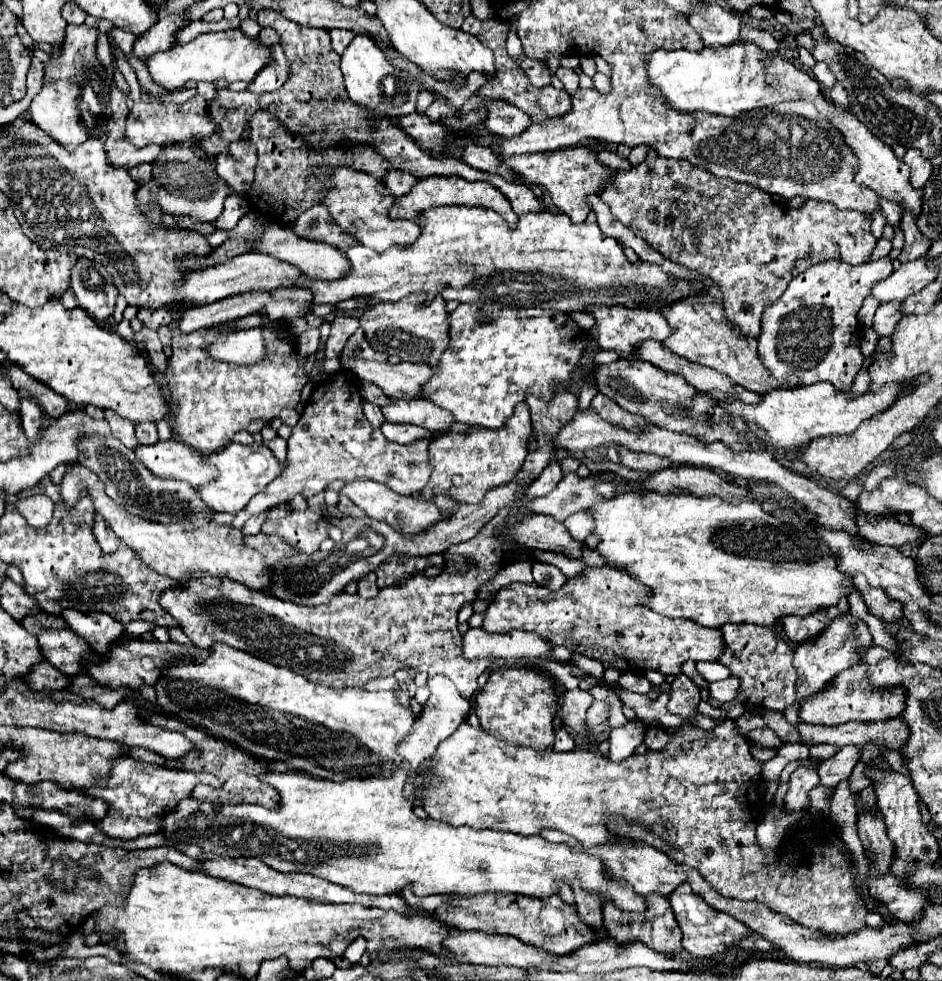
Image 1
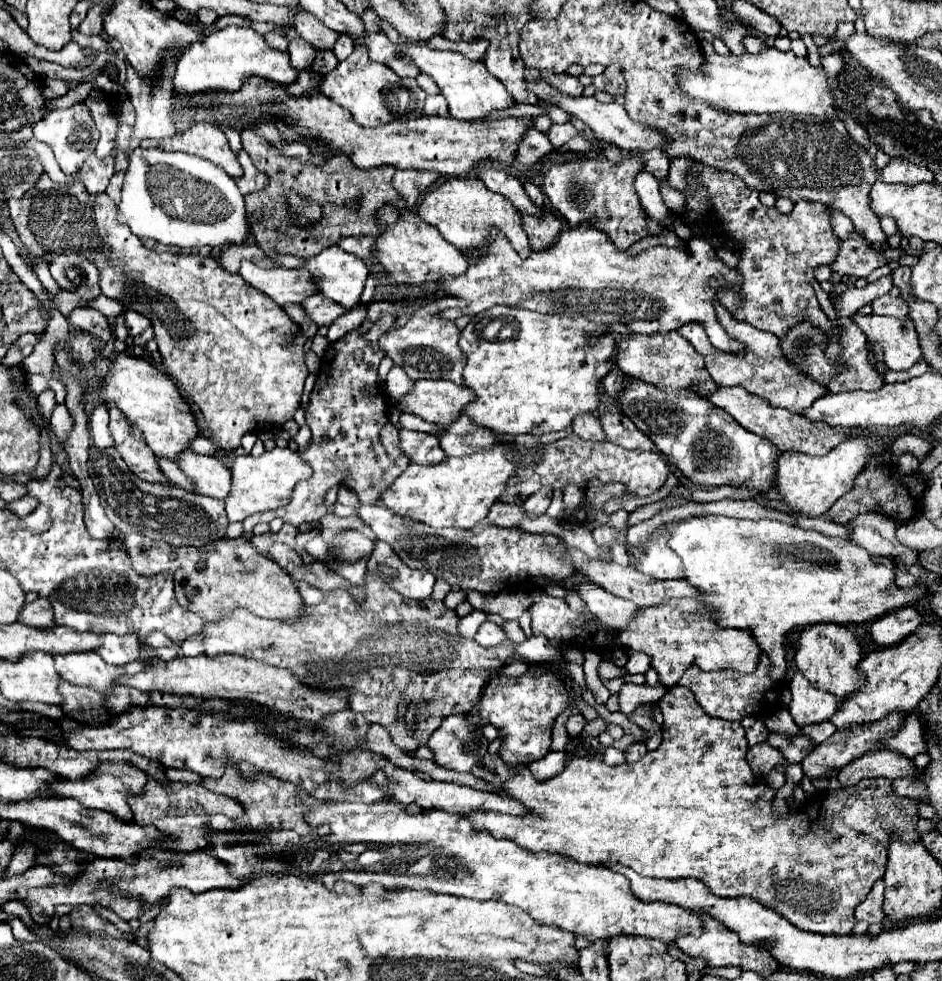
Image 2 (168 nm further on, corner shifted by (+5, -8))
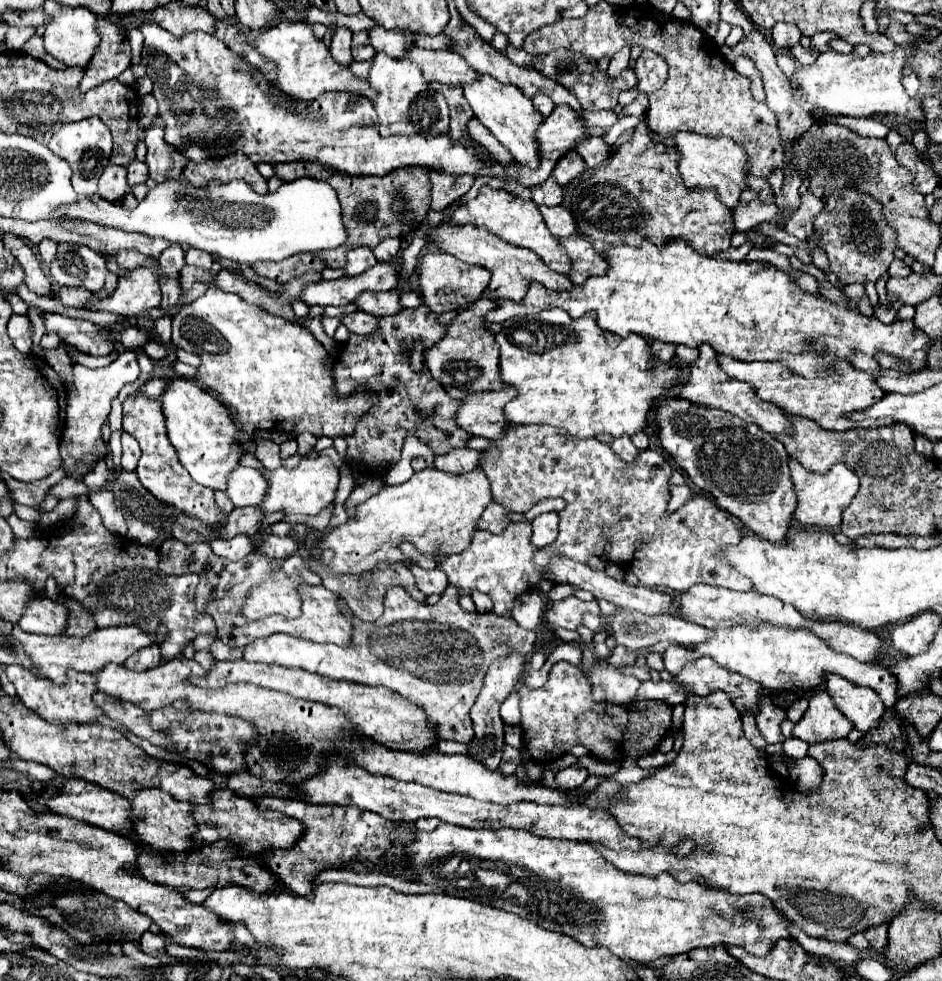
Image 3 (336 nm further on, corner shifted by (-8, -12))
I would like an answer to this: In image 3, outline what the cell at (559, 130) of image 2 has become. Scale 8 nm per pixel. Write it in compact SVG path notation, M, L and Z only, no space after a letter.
M588 136L580 142L576 152L584 158L588 168L594 168L594 166L600 166L606 160L606 156L610 154L610 146L598 136Z

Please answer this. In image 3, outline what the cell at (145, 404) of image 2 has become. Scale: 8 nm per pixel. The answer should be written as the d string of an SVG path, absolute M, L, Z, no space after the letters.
M168 378L166 388L160 396L160 404L162 404L162 412L166 418L166 430L168 430L168 438L172 442L172 446L178 452L178 460L180 464L190 472L192 480L208 486L208 488L220 488L226 490L226 476L230 474L230 470L234 470L238 466L238 458L242 456L242 448L240 448L240 440L236 436L236 424L232 422L228 410L214 400L212 394L208 394L206 390L202 390L194 380L186 380L186 378Z

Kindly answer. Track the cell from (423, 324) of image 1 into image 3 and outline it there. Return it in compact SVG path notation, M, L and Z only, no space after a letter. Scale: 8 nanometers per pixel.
M480 298L470 308L460 310L458 316L446 326L446 334L424 350L424 364L430 370L432 378L442 386L458 386L462 392L486 392L500 390L502 382L498 376L498 358L500 350L494 342L494 334L486 330L482 316L494 308L494 302L488 298Z

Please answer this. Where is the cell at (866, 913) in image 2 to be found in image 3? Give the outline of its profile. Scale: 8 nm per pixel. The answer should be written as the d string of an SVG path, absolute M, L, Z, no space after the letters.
M882 922L878 926L870 926L864 934L866 934L870 946L880 952L886 946L886 942L888 942L888 922Z

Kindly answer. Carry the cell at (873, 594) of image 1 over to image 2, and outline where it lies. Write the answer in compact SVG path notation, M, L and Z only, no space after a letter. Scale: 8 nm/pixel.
M913 606L897 608L871 624L871 636L879 646L895 646L917 630L921 616Z

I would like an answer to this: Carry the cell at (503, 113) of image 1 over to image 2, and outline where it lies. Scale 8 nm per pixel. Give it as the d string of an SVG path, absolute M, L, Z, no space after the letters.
M529 130L519 144L517 160L525 166L531 166L531 164L537 164L539 158L547 156L549 152L553 152L549 138L545 134L541 134L539 130Z

